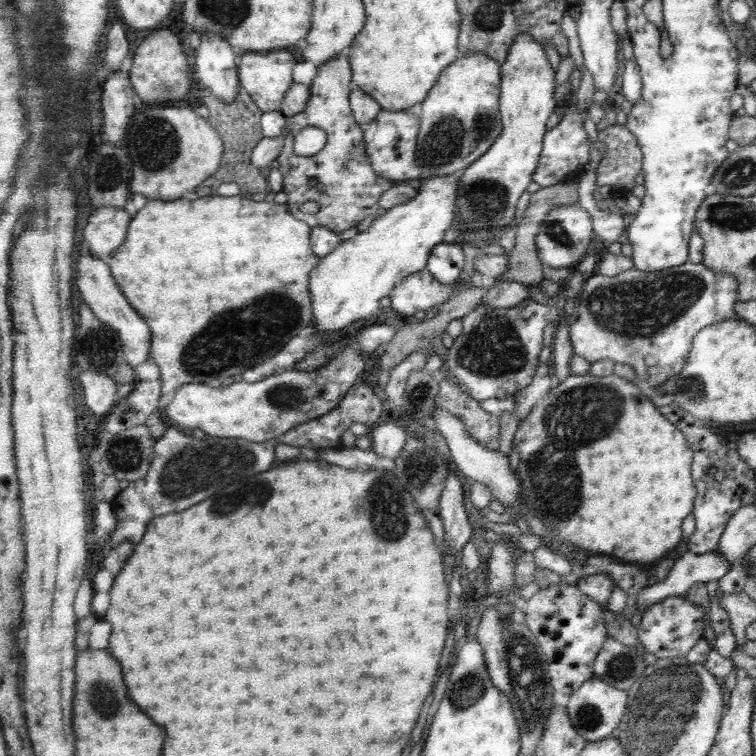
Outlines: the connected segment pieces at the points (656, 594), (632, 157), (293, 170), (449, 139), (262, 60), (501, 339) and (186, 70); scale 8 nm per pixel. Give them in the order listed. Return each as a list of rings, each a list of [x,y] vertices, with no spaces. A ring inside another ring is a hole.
[[[687,551],[677,558],[664,582],[654,583],[638,592],[638,608],[644,609],[670,596],[684,597],[689,588],[698,582],[720,580],[732,566],[720,551],[696,554]]]
[[[615,123],[598,132],[598,140],[604,144],[604,153],[596,168],[596,191],[600,186],[610,186],[615,193],[613,199],[632,193],[643,164],[635,136],[624,125]]]
[[[347,52],[340,54],[333,61],[319,67],[320,72],[312,86],[312,100],[308,108],[300,114],[290,114],[289,129],[286,135],[286,147],[278,162],[285,176],[283,192],[288,194],[287,206],[299,219],[309,222],[315,229],[326,226],[341,233],[356,228],[370,216],[380,218],[381,199],[394,188],[394,182],[378,174],[369,156],[366,143],[365,127],[358,122],[353,109],[351,94],[354,79],[353,63]],[[306,127],[322,128],[328,136],[326,148],[317,156],[297,156],[294,149],[295,136]],[[310,178],[318,180],[318,186],[310,185]],[[316,201],[321,205],[316,214],[302,212],[302,204]]]
[[[472,52],[472,54],[461,54],[456,62],[449,69],[445,70],[442,74],[442,78],[438,81],[438,86],[430,91],[429,97],[420,104],[418,112],[420,112],[421,119],[421,135],[418,144],[418,162],[420,168],[422,168],[423,179],[430,179],[435,177],[448,177],[461,175],[470,166],[474,165],[482,156],[490,149],[490,146],[494,145],[494,142],[498,139],[498,126],[500,130],[504,127],[500,124],[500,114],[498,114],[498,94],[500,94],[500,66],[496,59],[490,58],[488,54],[482,54],[482,52]]]
[[[274,49],[267,52],[241,54],[242,61],[239,71],[245,92],[253,95],[253,99],[258,103],[258,106],[266,113],[287,109],[287,94],[296,82],[294,70],[299,62],[297,54],[289,49]]]
[[[530,297],[510,308],[490,310],[488,306],[480,306],[462,320],[463,334],[444,353],[445,366],[470,388],[472,397],[480,402],[512,396],[514,392],[524,390],[536,376],[544,328],[549,322],[557,322],[559,313],[556,306],[540,304]]]
[[[160,30],[152,34],[138,50],[134,51],[135,63],[130,72],[135,89],[149,106],[165,102],[178,102],[192,92],[192,66],[184,52],[182,40],[172,30]]]

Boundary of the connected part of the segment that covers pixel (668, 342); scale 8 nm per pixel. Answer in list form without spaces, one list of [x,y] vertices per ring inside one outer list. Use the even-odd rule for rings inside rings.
[[[686,262],[681,266],[650,272],[633,267],[612,277],[593,273],[582,286],[576,303],[578,316],[569,326],[572,352],[591,363],[611,360],[628,364],[634,368],[636,379],[660,386],[671,378],[677,378],[689,357],[692,339],[702,328],[728,318],[739,318],[734,308],[737,298],[738,285],[732,276],[715,274],[701,263]],[[648,356],[656,360],[653,366],[646,365]]]

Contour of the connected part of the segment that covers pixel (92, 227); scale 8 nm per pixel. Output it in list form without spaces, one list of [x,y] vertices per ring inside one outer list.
[[[114,207],[98,208],[84,230],[85,246],[94,256],[108,262],[126,244],[133,217]]]

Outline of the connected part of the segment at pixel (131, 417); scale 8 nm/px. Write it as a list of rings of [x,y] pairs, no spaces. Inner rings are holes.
[[[135,380],[134,383],[134,390],[120,400],[115,412],[107,417],[106,429],[114,435],[145,425],[157,412],[161,412],[162,420],[167,422],[164,416],[167,399],[162,396],[162,380]]]

